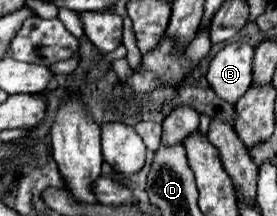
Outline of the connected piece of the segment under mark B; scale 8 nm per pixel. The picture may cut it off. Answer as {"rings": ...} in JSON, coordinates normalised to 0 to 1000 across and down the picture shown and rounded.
{"rings":[[[877,194],[819,204],[776,250],[755,296],[747,380],[769,426],[827,481],[848,481],[906,398],[913,241],[913,213]]]}

